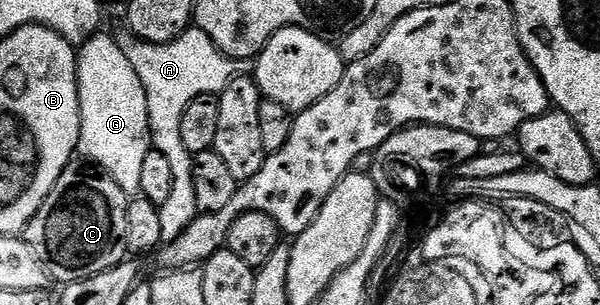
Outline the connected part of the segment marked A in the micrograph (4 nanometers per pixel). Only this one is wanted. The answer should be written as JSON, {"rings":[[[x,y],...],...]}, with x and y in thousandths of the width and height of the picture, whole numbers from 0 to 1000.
{"rings":[[[315,89],[297,128],[283,141],[258,148],[222,121],[218,105],[207,102],[197,121],[203,170],[237,259],[237,285],[243,285],[243,338],[253,420],[253,469],[270,508],[277,508],[283,548],[290,557],[290,626],[283,626],[283,652],[265,675],[270,718],[270,770],[275,793],[293,790],[323,715],[330,708],[323,652],[323,574],[320,521],[323,505],[310,495],[310,469],[303,462],[303,377],[317,338],[332,318],[365,311],[393,252],[412,252],[422,236],[420,200],[388,200],[370,174],[333,95]]]}

